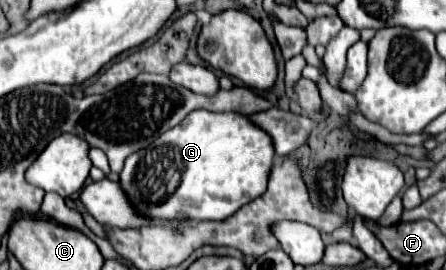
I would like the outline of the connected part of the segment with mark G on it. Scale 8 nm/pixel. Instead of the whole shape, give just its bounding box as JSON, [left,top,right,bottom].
[121,110,273,220]

